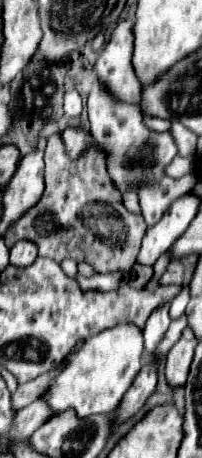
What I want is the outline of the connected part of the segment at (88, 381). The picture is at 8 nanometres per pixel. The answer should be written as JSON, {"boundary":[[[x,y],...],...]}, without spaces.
{"boundary":[[[114,326],[114,330],[96,334],[66,360],[64,370],[48,384],[42,398],[48,402],[54,416],[66,412],[68,408],[76,412],[76,418],[110,414],[118,408],[124,392],[132,386],[136,374],[140,372],[142,350],[142,332],[136,326]]]}

